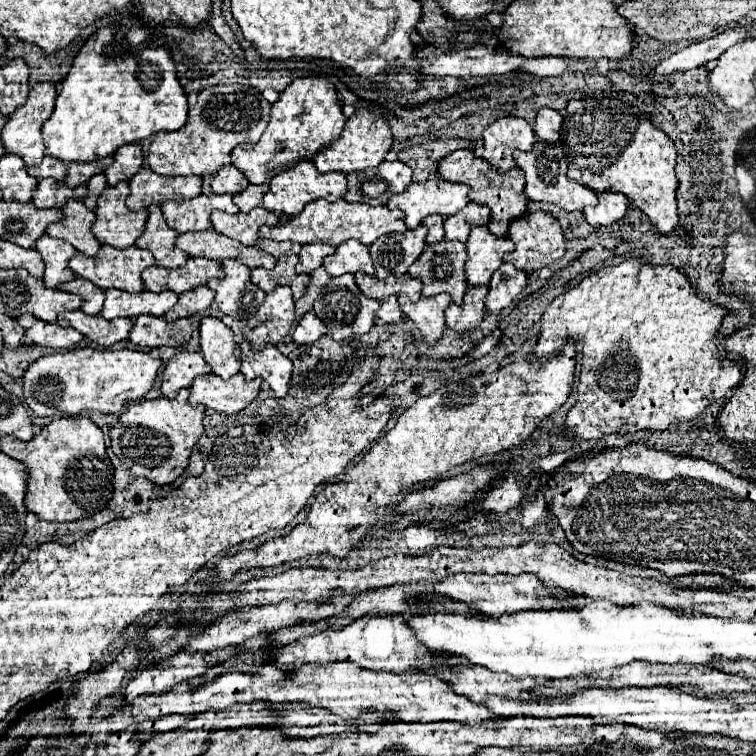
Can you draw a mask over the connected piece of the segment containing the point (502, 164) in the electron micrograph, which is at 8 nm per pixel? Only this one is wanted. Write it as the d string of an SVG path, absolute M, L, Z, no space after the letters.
M505 117L483 131L483 141L483 159L501 171L509 171L515 167L513 151L531 151L535 131L525 119Z

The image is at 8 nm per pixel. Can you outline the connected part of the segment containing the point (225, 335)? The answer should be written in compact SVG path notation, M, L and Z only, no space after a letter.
M203 317L199 325L199 345L205 361L221 379L239 373L241 349L233 339L233 331L217 317Z

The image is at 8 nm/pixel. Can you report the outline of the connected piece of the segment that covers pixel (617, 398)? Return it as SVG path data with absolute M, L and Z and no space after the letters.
M627 259L619 265L611 265L611 267L597 271L597 273L591 273L577 287L559 295L547 307L547 311L543 315L543 323L547 323L553 331L559 331L561 325L565 325L567 339L581 339L581 343L583 343L583 369L581 369L581 379L579 379L579 393L581 395L579 395L577 405L571 407L571 411L567 413L565 435L573 437L573 439L599 439L599 437L609 435L609 433L635 433L635 431L643 431L643 429L665 431L671 421L683 421L683 419L691 419L691 417L701 415L711 401L721 399L729 389L733 389L739 383L739 377L741 377L741 363L723 359L719 355L717 345L715 345L715 335L721 329L721 321L727 313L729 313L729 309L715 305L705 297L699 297L693 283L675 265L671 265L671 263L665 263L665 265L641 263L639 259Z

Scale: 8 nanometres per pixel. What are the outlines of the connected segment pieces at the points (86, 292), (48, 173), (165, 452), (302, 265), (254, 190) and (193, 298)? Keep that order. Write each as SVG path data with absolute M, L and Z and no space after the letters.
M75 277L73 281L63 283L63 287L59 285L59 289L67 291L67 293L79 295L83 299L81 309L87 315L97 315L101 311L101 307L103 307L103 295L105 295L105 291L99 289L99 287L95 287L91 281L83 279L83 277Z
M49 155L43 157L41 165L33 165L33 167L29 167L27 171L29 171L31 175L39 177L39 179L43 179L43 177L53 177L53 179L57 179L57 181L63 181L65 175L67 175L65 163L59 161L59 159L55 159L55 157L49 157Z
M189 389L179 391L175 399L159 397L129 405L109 431L113 453L137 477L147 477L157 485L173 483L189 465L189 455L203 435L205 407L189 405Z
M311 243L311 245L303 245L301 253L299 253L299 263L297 263L297 271L299 273L311 273L313 269L323 265L323 259L327 255L333 255L335 247L327 245L327 243Z
M247 185L241 193L233 195L233 201L239 207L239 211L247 213L247 211L251 211L251 209L261 205L261 199L263 199L263 195L267 191L269 191L267 185Z
M197 287L193 291L187 291L183 295L179 295L179 301L175 303L173 309L169 309L163 319L167 321L175 321L181 317L191 317L191 315L201 315L209 309L209 305L213 303L213 291L209 287Z

